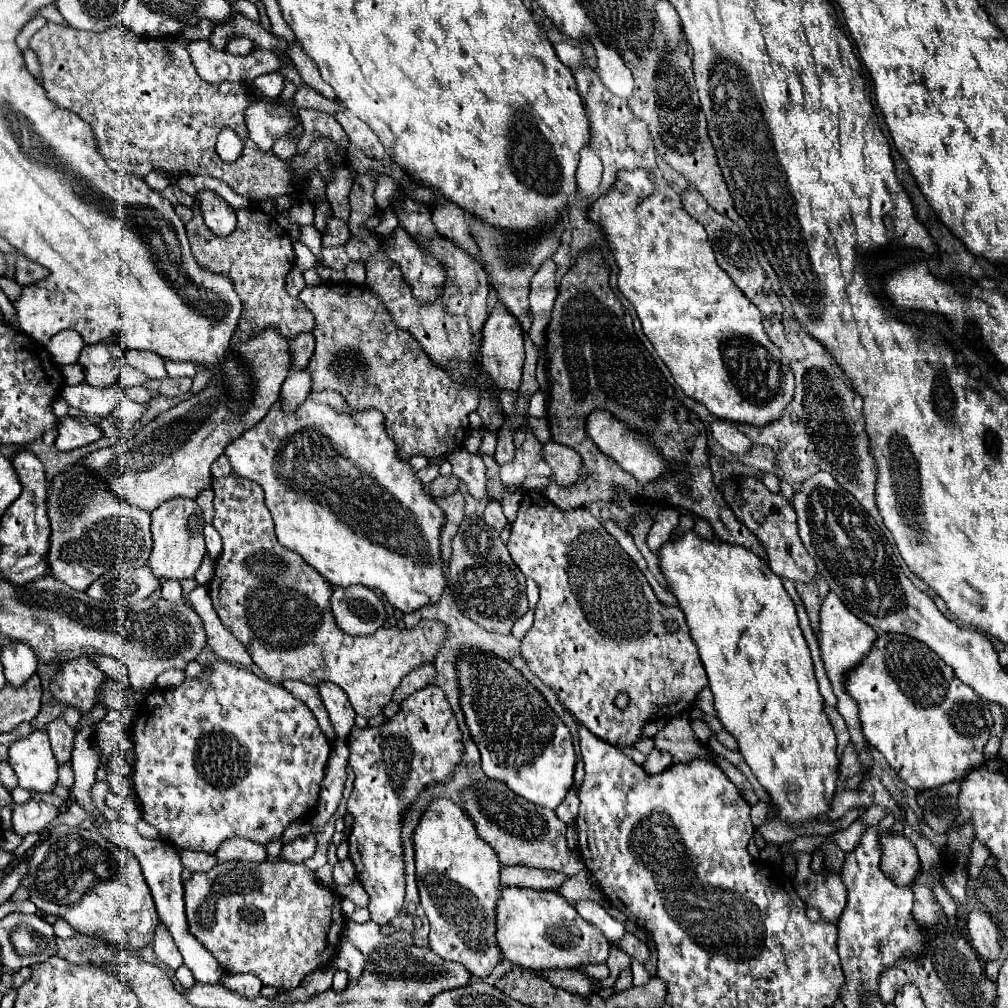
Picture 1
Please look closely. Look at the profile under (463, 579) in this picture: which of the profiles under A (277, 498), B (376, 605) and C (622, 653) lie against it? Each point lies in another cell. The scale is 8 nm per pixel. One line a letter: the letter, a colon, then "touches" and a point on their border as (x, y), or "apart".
A: touches (445, 579)
B: apart
C: touches (514, 562)

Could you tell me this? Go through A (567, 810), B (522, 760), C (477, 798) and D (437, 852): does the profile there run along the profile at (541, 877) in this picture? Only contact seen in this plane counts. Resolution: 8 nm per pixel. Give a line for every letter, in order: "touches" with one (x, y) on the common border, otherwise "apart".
A: apart
B: apart
C: touches (536, 868)
D: touches (499, 877)

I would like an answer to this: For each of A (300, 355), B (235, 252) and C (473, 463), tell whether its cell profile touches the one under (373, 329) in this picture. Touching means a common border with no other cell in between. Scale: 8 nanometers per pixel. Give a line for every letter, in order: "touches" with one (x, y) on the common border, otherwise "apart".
A: touches (313, 349)
B: touches (309, 310)
C: touches (451, 451)

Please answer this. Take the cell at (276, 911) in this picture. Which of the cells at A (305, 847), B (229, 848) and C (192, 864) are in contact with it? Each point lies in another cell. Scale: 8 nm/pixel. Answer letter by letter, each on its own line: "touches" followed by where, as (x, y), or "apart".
A: touches (291, 861)
B: touches (241, 860)
C: touches (205, 871)

